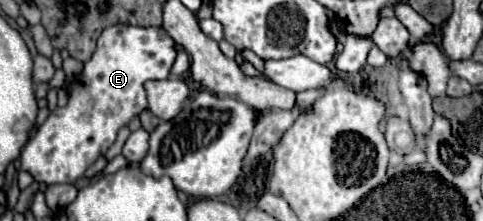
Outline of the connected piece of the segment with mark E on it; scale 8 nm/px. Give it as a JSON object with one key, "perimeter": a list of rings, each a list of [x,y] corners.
{"perimeter":[[[115,25],[107,27],[103,35],[97,39],[97,49],[93,57],[85,63],[77,81],[69,87],[69,101],[65,107],[57,107],[47,121],[35,131],[25,149],[21,151],[21,169],[31,173],[31,177],[39,183],[75,183],[85,175],[87,167],[97,161],[117,139],[117,133],[123,125],[127,125],[135,115],[139,115],[147,107],[143,83],[149,79],[165,79],[169,77],[169,69],[175,61],[175,41],[163,31],[155,27],[131,27],[131,25]]]}

